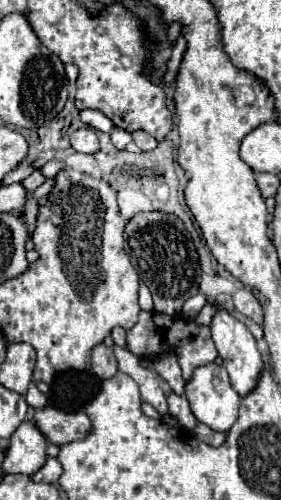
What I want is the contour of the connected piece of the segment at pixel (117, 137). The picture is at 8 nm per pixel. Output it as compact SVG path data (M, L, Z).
M116 128L110 136L112 136L112 144L116 150L126 150L126 146L132 142L132 134L126 130L120 130L120 128Z

